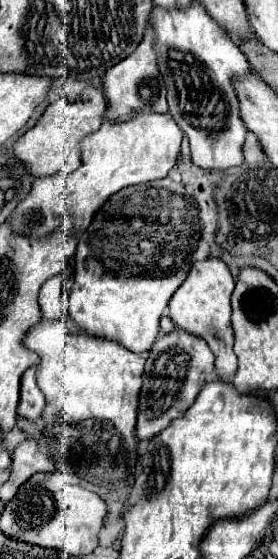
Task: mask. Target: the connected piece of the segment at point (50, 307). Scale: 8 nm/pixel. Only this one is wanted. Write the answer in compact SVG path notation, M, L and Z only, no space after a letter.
M53 276L49 278L39 296L39 306L43 310L43 318L47 320L61 320L67 318L67 304L63 300L63 276Z

